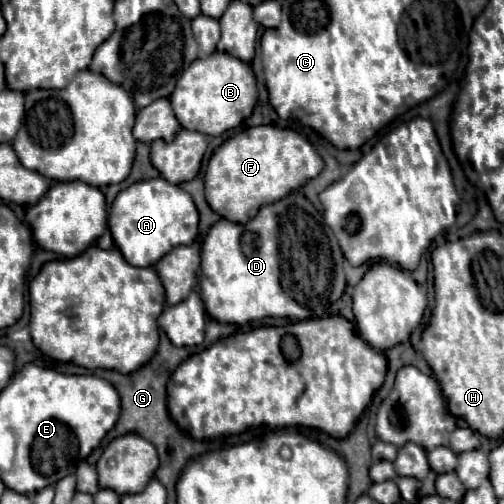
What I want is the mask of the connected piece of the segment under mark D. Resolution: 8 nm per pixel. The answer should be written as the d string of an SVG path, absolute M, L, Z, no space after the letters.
M296 191L272 205L264 205L258 215L246 225L232 223L228 219L220 219L216 225L212 225L202 243L202 269L198 277L200 295L210 317L220 323L234 325L244 325L248 321L264 317L288 317L294 321L302 321L308 317L324 317L330 305L342 297L346 289L346 279L338 241L320 219L322 215L304 197L304 193Z

